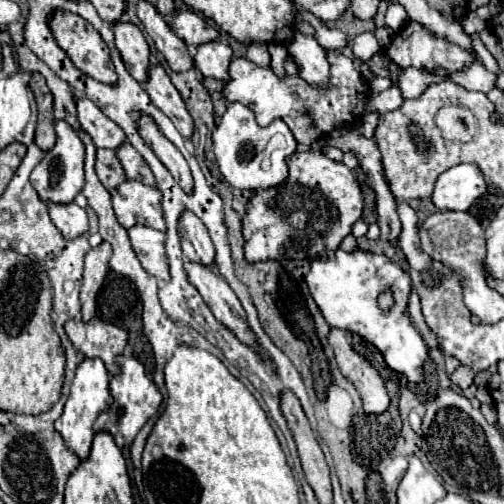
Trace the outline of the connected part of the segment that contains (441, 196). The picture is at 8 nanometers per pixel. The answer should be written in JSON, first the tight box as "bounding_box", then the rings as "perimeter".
{"bounding_box":[431,165,487,211],"perimeter":[[[455,165],[439,175],[431,201],[441,211],[467,211],[487,185],[483,173],[475,165]]]}

